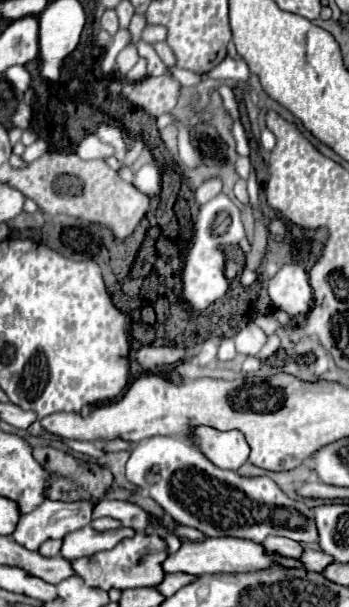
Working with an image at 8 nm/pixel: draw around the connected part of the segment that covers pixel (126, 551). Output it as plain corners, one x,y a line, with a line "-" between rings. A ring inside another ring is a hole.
136,533
134,537
126,537
120,541
114,549
94,553
90,557
74,559
72,567
74,571
90,585
90,587
102,587
104,591
110,589
132,589
132,587
158,587
166,573
162,569
162,563
168,559
168,545
160,535
146,535

